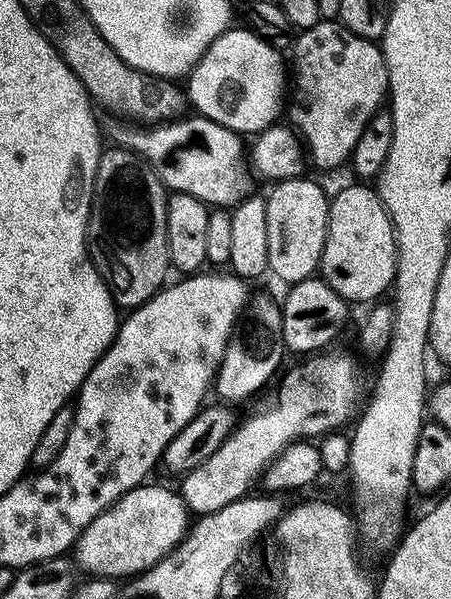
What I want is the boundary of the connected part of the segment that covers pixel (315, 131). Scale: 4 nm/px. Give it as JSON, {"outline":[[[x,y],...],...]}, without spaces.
{"outline":[[[323,21],[301,32],[292,44],[292,90],[288,95],[289,126],[302,140],[308,159],[324,170],[345,164],[368,121],[383,110],[390,78],[381,46],[352,33],[341,21]]]}

